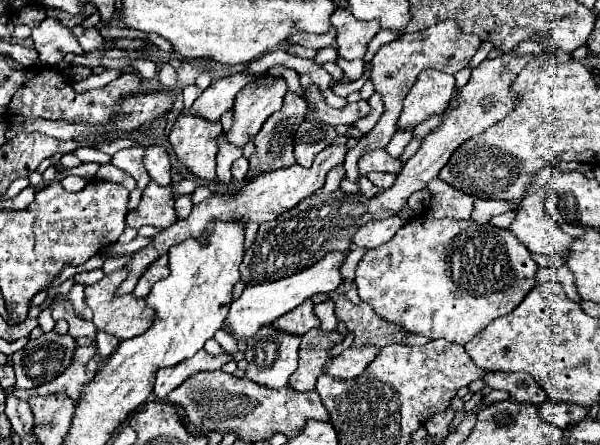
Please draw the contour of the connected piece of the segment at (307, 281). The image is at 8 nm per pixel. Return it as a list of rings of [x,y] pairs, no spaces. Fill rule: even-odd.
[[[327,254],[319,264],[313,264],[293,276],[281,278],[281,280],[273,280],[273,282],[265,282],[265,284],[257,284],[257,286],[247,286],[243,290],[243,294],[231,304],[231,310],[225,318],[227,322],[227,332],[233,336],[235,342],[239,340],[249,340],[259,328],[273,324],[279,316],[283,316],[285,312],[293,310],[295,306],[299,306],[303,300],[311,298],[313,294],[319,292],[333,292],[341,282],[341,274],[339,274],[339,266],[343,264],[345,256],[343,254]]]

